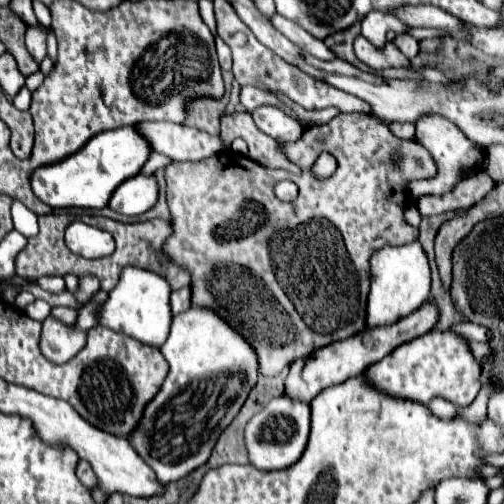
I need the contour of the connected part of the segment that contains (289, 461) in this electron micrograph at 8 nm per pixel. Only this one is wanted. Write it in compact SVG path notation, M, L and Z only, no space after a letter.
M289 394L273 398L245 428L245 444L249 460L259 470L283 470L293 466L309 440L311 430L311 408L307 402L293 400Z

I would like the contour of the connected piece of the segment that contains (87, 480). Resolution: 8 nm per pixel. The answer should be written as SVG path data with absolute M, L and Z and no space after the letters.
M79 462L79 466L77 466L77 478L87 488L97 488L97 476L95 476L93 468L89 468L89 462Z

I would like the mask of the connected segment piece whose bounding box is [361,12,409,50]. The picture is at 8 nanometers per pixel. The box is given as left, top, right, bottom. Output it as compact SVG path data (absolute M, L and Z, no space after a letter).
M369 12L365 16L365 20L361 22L361 34L377 48L377 50L383 50L387 40L385 40L385 34L393 30L397 34L407 34L409 32L409 26L403 24L399 18L391 16L391 14L383 14L383 12Z

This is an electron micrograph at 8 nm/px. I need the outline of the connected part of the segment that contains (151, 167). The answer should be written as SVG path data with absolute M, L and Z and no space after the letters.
M151 152L151 158L147 160L147 164L145 164L145 168L143 168L143 174L155 174L159 168L165 168L165 166L169 166L173 160L169 160L167 156L163 156L163 154L159 154L159 152Z

